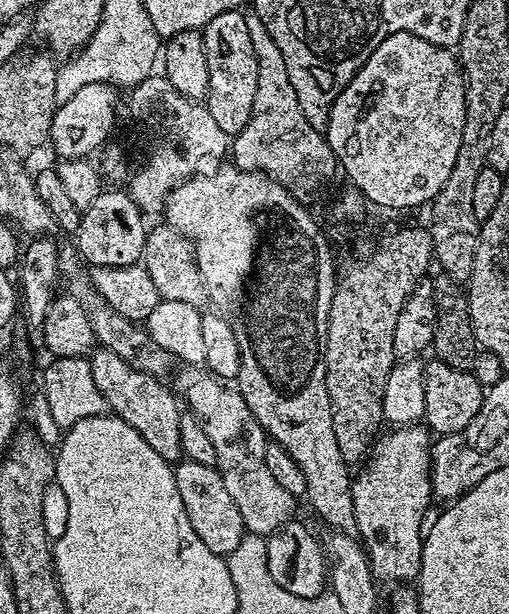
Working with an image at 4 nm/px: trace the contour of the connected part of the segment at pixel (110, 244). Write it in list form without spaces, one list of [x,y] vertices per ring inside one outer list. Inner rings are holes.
[[[101,191],[90,207],[80,213],[80,225],[74,234],[74,245],[81,257],[92,266],[130,266],[141,263],[146,235],[145,213],[127,191]]]

